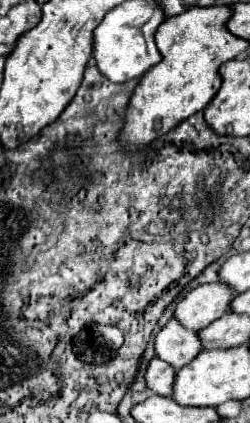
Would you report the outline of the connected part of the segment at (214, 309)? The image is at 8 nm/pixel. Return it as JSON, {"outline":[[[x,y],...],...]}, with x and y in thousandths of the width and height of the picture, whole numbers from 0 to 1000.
{"outline":[[[796,674],[708,716],[700,754],[764,783],[804,783],[876,754],[900,735],[916,735],[924,707],[932,693],[908,683],[908,674]]]}

